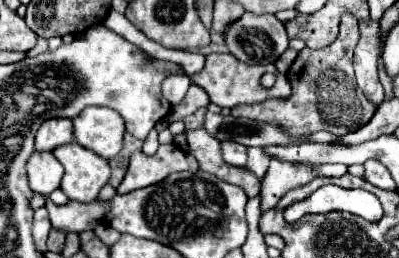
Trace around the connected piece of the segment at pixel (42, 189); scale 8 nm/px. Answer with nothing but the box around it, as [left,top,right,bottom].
[27,151,63,195]

